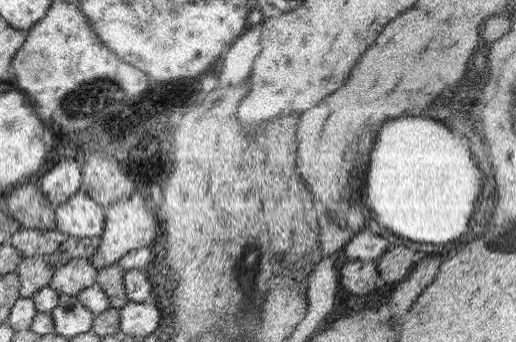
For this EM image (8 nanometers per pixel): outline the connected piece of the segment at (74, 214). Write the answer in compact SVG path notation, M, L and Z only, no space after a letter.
M82 191L56 205L55 220L57 230L69 236L88 238L104 234L103 207Z

